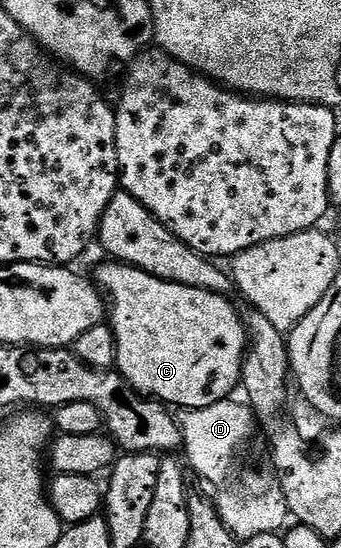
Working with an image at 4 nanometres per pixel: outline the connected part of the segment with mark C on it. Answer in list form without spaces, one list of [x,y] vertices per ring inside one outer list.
[[[107,264],[111,265],[100,267],[97,281],[109,298],[109,324],[115,331],[117,369],[123,378],[142,396],[153,397],[179,411],[210,407],[230,398],[234,389],[240,388],[243,359],[249,348],[249,330],[230,301],[232,298],[208,289],[162,281],[131,265]]]

